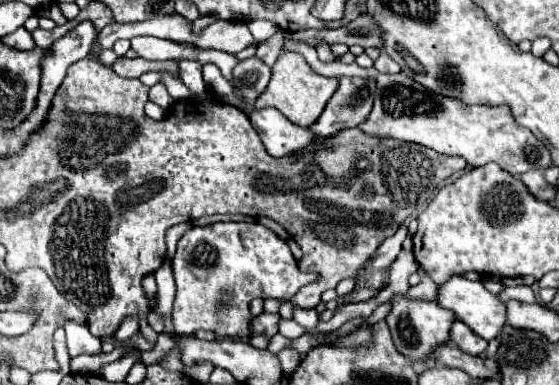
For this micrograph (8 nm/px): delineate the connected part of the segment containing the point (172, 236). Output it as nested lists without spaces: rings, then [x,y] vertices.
[[[181,223],[167,230],[165,242],[167,246],[166,259],[168,261],[173,258],[177,249],[178,241],[184,235],[184,232],[186,232],[186,230],[188,230],[189,228],[191,228],[191,223]]]

